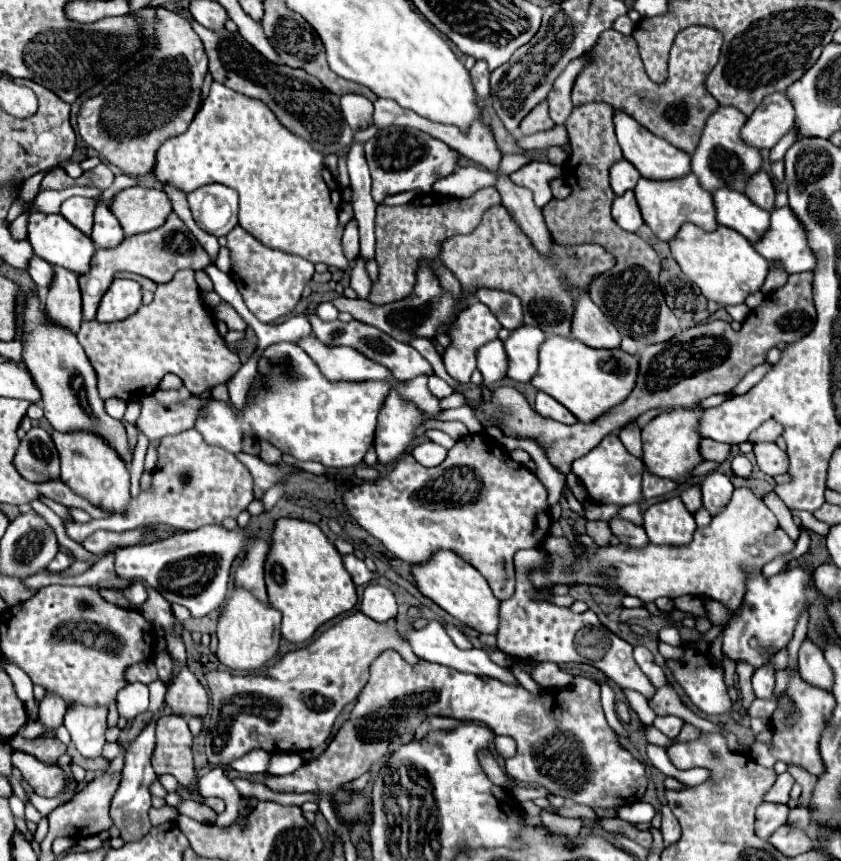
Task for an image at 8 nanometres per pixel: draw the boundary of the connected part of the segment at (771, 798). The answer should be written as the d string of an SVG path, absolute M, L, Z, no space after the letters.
M782 773L782 775L776 779L776 783L772 785L772 789L764 795L764 801L786 805L786 803L790 801L790 789L792 789L792 785L794 785L792 775L790 775L790 773Z

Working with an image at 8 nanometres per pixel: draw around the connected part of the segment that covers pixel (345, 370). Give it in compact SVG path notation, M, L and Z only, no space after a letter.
M314 335L298 339L298 345L314 359L314 363L330 381L388 379L398 383L396 379L392 379L392 375L388 375L388 369L376 365L352 347L328 347Z

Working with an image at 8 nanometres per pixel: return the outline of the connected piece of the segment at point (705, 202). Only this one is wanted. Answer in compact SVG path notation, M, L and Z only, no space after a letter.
M688 173L686 177L680 177L680 179L666 179L666 181L654 181L654 179L642 177L634 187L634 195L642 211L644 223L662 241L672 241L672 237L676 237L682 223L694 223L706 231L714 231L718 227L712 195L700 189L698 177L694 173Z

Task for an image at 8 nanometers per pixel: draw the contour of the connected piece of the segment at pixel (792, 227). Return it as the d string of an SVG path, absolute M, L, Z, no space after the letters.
M788 207L772 211L770 227L754 247L770 265L780 263L788 275L810 271L812 265L816 265L804 241L804 229L800 229L800 221L792 217Z

